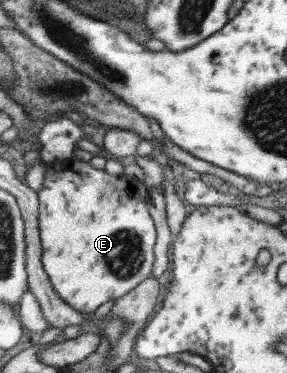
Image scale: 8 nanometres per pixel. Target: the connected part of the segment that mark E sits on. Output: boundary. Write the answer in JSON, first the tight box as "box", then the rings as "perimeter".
{"box":[39,161,157,313],"perimeter":[[[80,161],[80,173],[69,162],[51,164],[39,193],[39,222],[43,243],[43,266],[53,289],[82,313],[96,311],[104,303],[119,300],[150,278],[156,261],[157,227],[146,199],[150,191],[136,179],[108,175],[89,162]]]}

